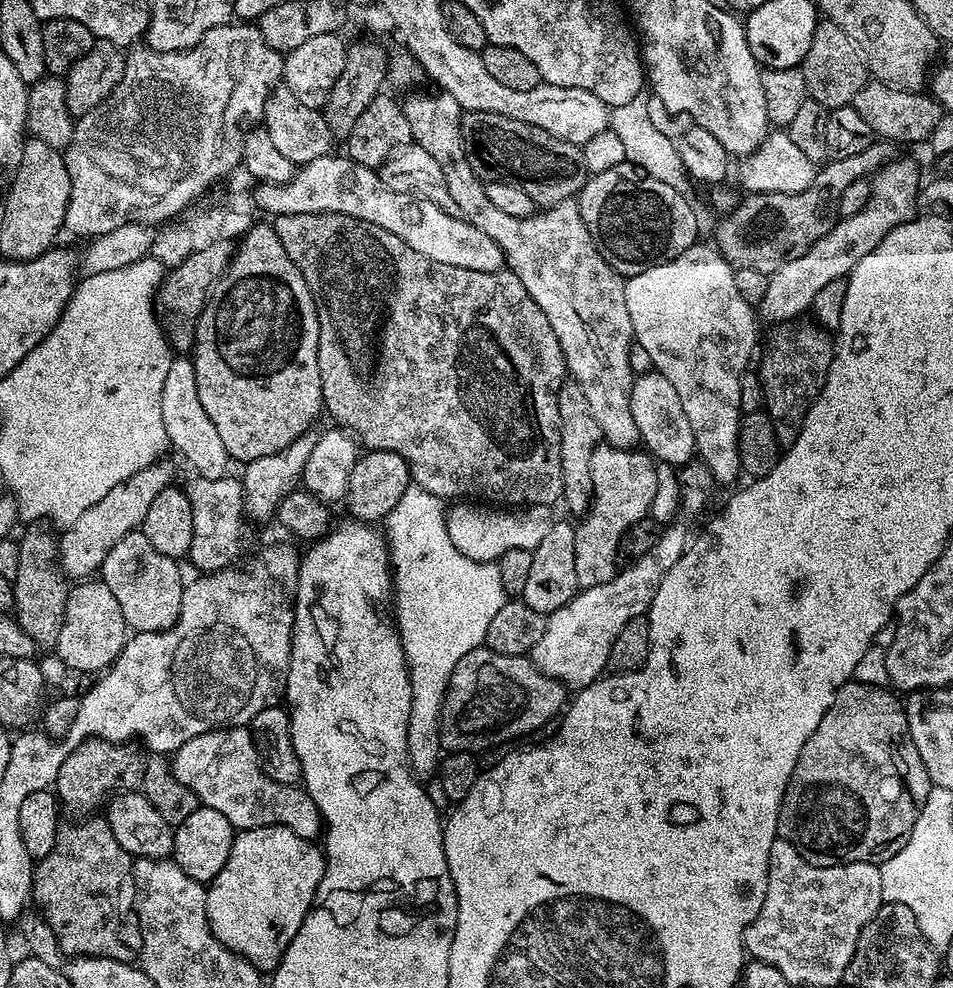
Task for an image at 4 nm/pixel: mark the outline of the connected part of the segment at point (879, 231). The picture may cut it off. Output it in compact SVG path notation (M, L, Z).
M897 158L885 164L871 177L872 193L860 213L837 219L836 224L802 258L794 258L786 262L768 277L766 294L758 305L758 316L768 324L784 324L795 316L807 313L811 309L814 298L818 298L818 290L829 282L844 280L852 268L870 254L902 221L913 215L916 201L922 191L922 179L916 164L912 160Z

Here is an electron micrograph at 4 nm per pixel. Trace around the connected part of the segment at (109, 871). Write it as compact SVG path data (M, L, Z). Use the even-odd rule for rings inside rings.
M84 818L72 822L76 824L69 828L64 826L59 829L54 848L35 865L32 900L40 907L37 908L39 915L52 927L65 957L101 956L131 964L142 950L142 934L136 913L136 883L132 873L134 860L126 850L122 850L122 846L118 846L118 838L114 838L107 819L92 819L96 818Z

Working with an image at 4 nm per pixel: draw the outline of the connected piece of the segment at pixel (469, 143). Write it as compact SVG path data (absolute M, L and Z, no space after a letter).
M464 112L460 117L460 129L466 162L470 162L470 170L474 170L478 179L510 182L518 186L518 190L526 190L541 209L573 199L590 175L586 162L582 162L581 145L554 138L554 134L538 130L538 126L502 114Z

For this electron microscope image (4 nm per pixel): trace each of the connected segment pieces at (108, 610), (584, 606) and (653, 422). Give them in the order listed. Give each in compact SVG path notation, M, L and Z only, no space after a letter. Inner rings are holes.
M92 578L87 582L80 582L68 593L66 602L66 618L62 622L62 630L58 634L58 642L54 649L55 655L60 655L60 660L68 668L76 672L103 673L111 668L112 663L120 657L120 651L124 649L130 635L128 624L122 618L122 609L119 608L114 594L110 594L108 587L99 579Z
M669 523L661 531L656 545L646 554L635 557L629 563L632 564L629 568L621 567L610 578L610 582L577 591L576 597L566 602L566 606L547 613L546 634L542 634L538 646L534 646L530 653L530 659L538 670L572 690L586 688L601 679L602 673L608 668L610 646L614 638L618 638L622 626L626 626L630 618L647 613L660 580L670 570L670 566L682 558L690 543L687 530L676 523Z
M651 370L633 379L630 414L634 414L634 422L638 425L640 444L659 463L683 466L697 455L690 418L686 418L686 410L682 410L682 402L678 399L674 386L670 386L670 378L661 372Z

